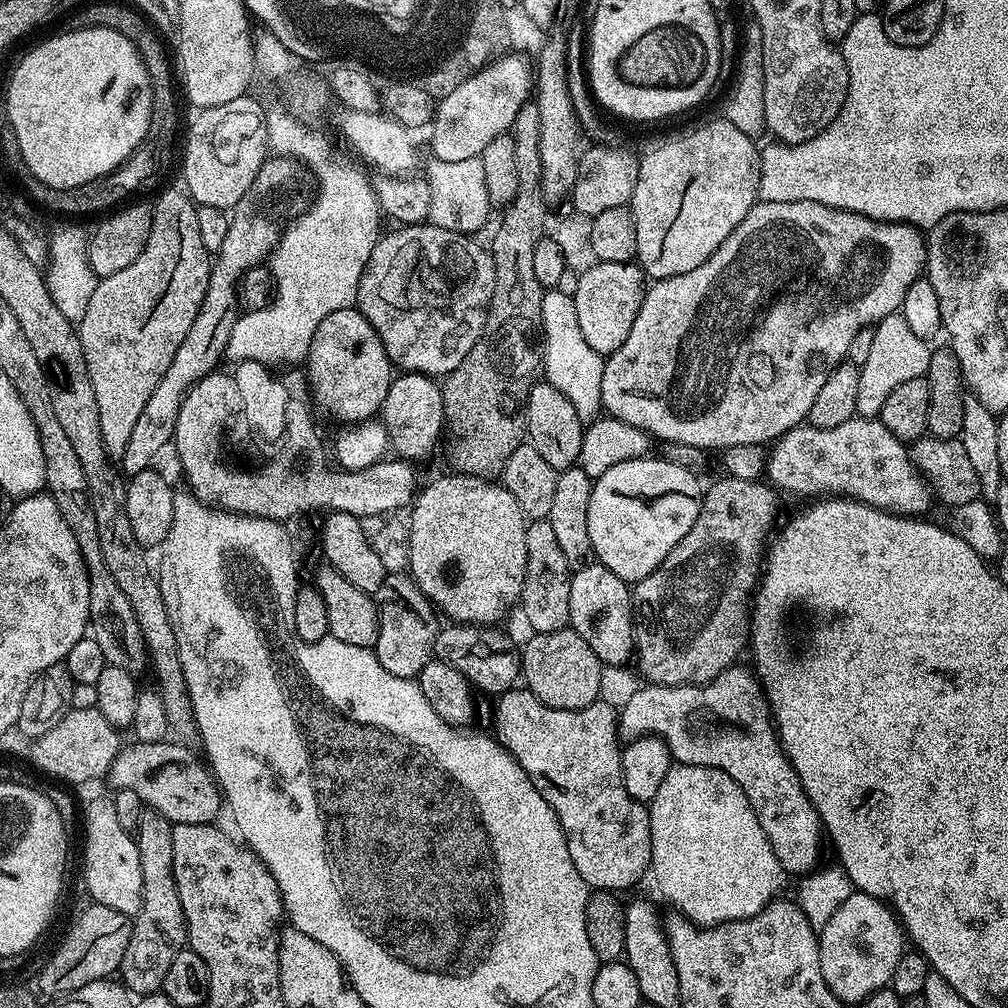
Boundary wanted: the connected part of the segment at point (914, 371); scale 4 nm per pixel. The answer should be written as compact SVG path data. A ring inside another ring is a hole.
M892 312L882 318L872 328L874 343L870 345L870 355L860 370L858 378L858 402L856 403L856 416L860 418L879 417L882 406L886 406L886 398L902 382L910 382L910 378L924 376L930 366L933 349L929 341L918 338L906 318L900 312Z

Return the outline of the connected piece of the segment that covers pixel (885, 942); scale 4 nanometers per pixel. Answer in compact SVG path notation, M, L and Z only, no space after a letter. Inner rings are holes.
M855 890L819 929L818 939L822 978L848 1006L858 1006L867 996L889 987L894 966L906 951L906 936L897 913L885 901Z

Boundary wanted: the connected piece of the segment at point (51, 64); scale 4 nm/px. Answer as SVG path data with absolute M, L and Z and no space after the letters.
M77 28L32 48L8 80L8 120L26 166L46 186L73 188L116 171L144 141L152 117L152 79L136 47L109 28Z

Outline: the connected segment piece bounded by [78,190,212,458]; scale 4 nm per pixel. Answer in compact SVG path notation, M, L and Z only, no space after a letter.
M161 191L155 197L157 200L152 213L150 238L146 238L142 254L138 254L138 258L134 258L126 270L118 270L118 274L110 274L98 280L97 289L87 303L86 314L82 315L78 324L86 370L95 401L98 402L102 442L112 458L124 455L126 442L130 442L130 434L138 423L138 414L142 414L150 394L154 394L154 386L158 386L170 362L174 362L178 346L182 346L186 334L190 334L190 326L194 326L194 318L198 318L198 310L202 306L202 298L212 273L210 253L206 246L202 246L202 238L198 234L197 205L187 191L179 191Z

